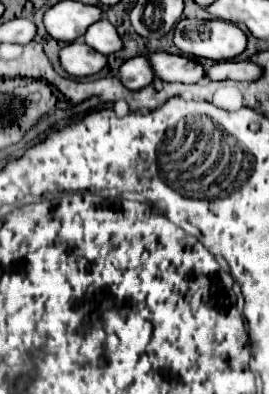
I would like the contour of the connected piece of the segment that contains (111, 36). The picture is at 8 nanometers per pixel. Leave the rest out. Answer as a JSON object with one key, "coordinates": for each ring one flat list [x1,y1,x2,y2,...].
{"coordinates":[[102,18,94,26,90,26,84,38,86,38,86,44,92,46,94,50,98,50,100,54,112,54,118,48,122,48,122,40,120,40,116,28,106,18]]}

